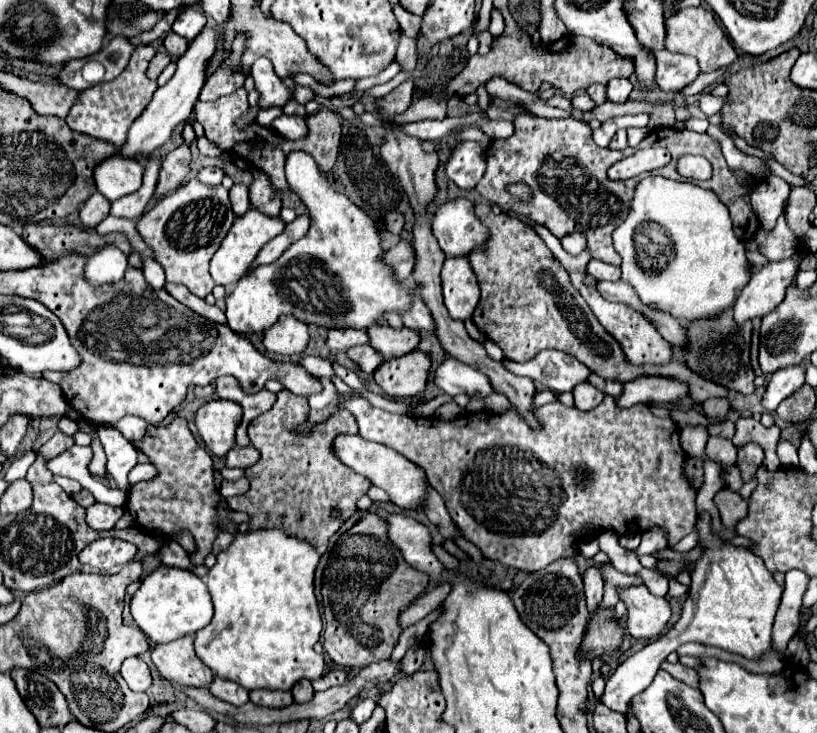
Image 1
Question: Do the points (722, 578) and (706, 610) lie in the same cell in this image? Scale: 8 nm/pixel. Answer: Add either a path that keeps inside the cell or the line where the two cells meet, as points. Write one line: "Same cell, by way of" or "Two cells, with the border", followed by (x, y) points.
Same cell, by way of (708, 590)

